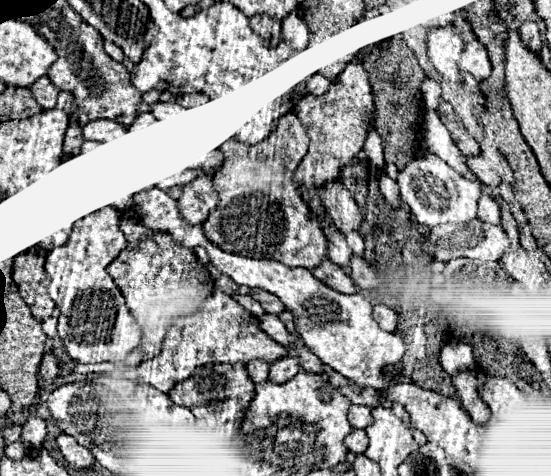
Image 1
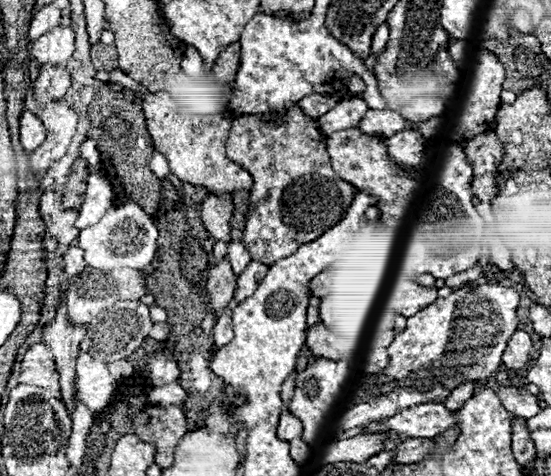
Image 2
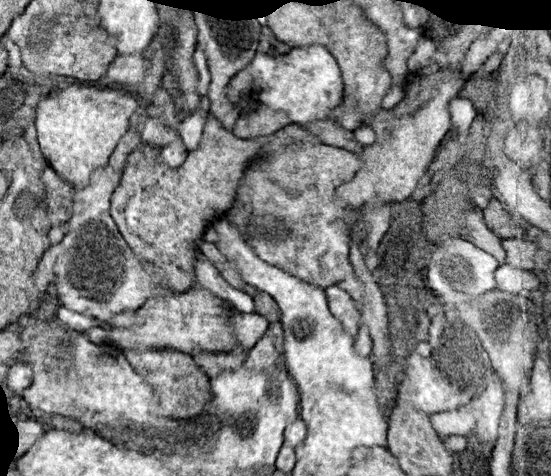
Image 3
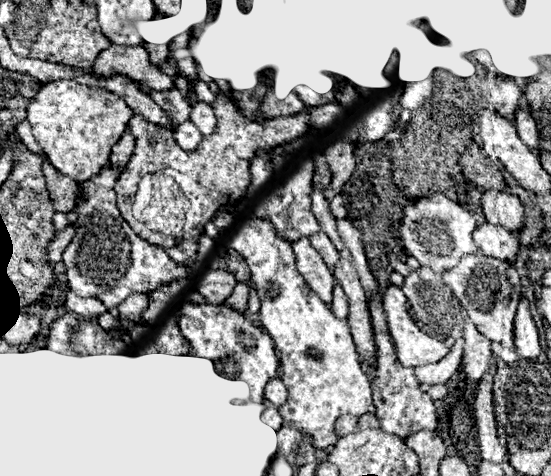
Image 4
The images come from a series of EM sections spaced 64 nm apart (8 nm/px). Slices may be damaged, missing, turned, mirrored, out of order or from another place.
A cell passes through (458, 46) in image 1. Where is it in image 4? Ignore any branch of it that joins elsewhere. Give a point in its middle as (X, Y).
(499, 137)

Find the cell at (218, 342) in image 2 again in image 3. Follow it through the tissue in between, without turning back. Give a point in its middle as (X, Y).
(363, 342)

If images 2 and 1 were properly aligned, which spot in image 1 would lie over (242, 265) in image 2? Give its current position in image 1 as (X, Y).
(342, 261)

